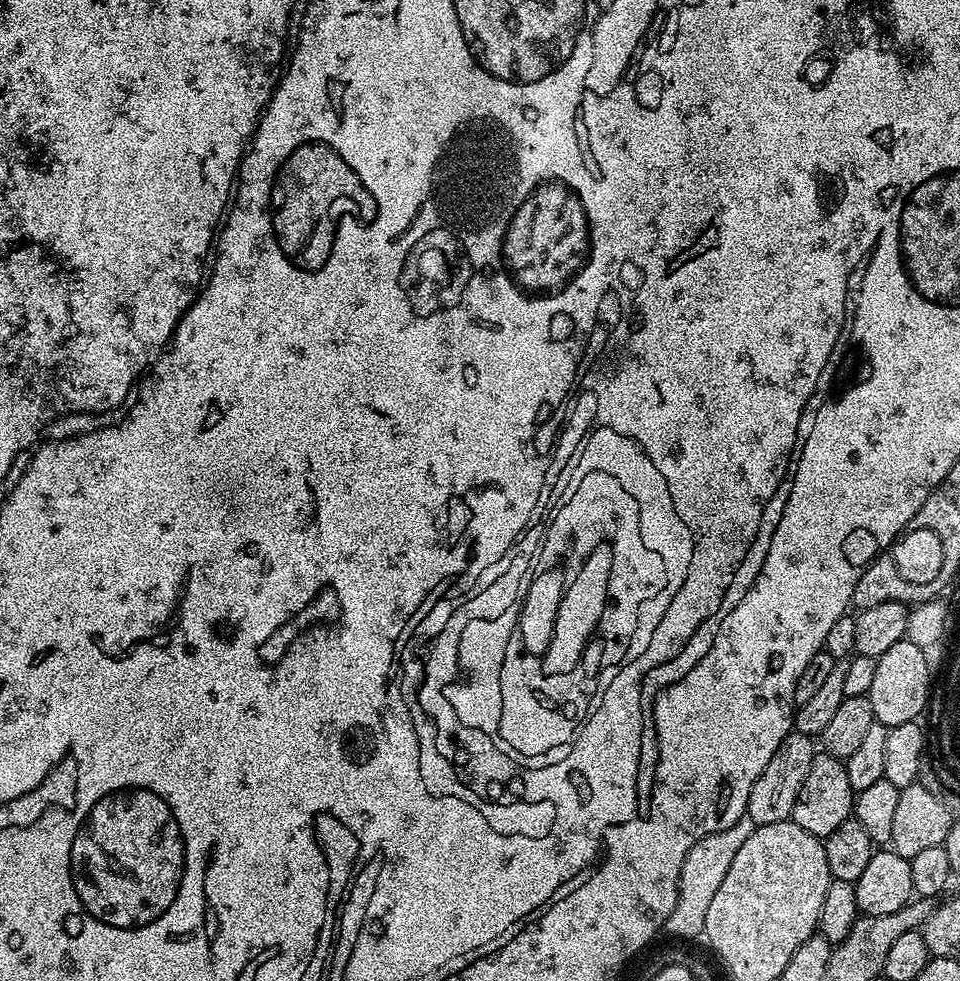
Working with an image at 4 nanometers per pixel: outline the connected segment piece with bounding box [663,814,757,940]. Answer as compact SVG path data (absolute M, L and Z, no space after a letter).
M746 814L738 818L734 826L712 832L709 836L694 842L694 846L690 846L690 854L686 854L686 862L682 862L682 874L678 878L678 902L674 910L670 910L670 918L663 926L665 933L669 932L680 940L692 940L695 936L698 938L704 936L706 913L708 913L711 900L714 899L714 893L722 887L722 881L726 878L730 865L734 863L734 857L738 855L742 842L750 838L756 826Z

